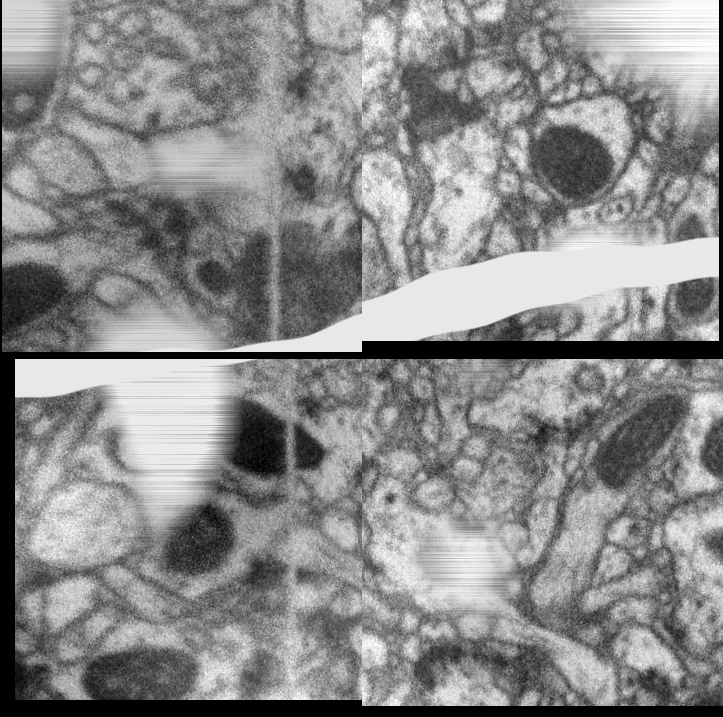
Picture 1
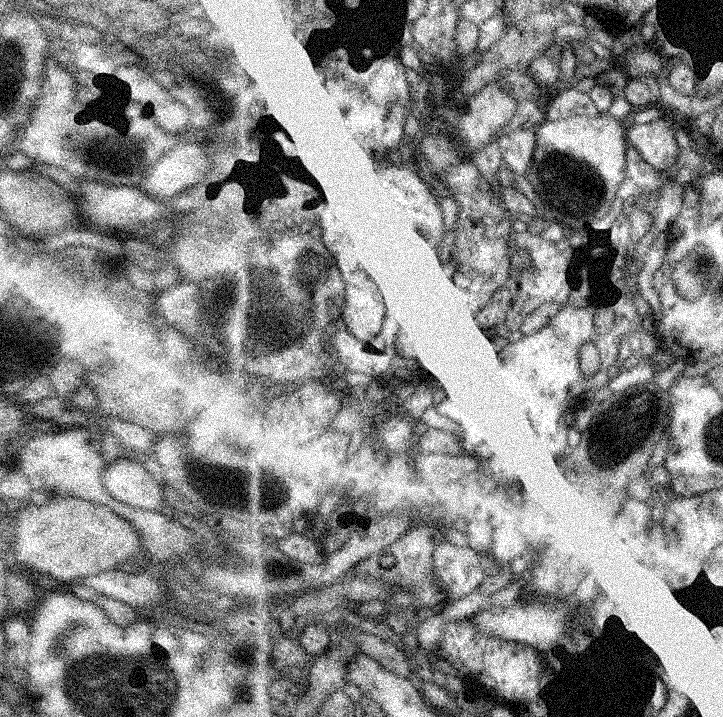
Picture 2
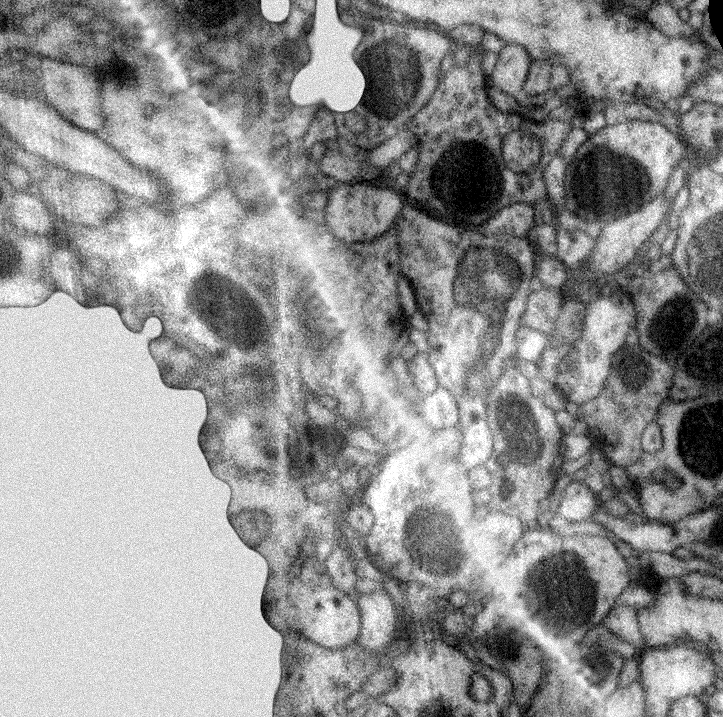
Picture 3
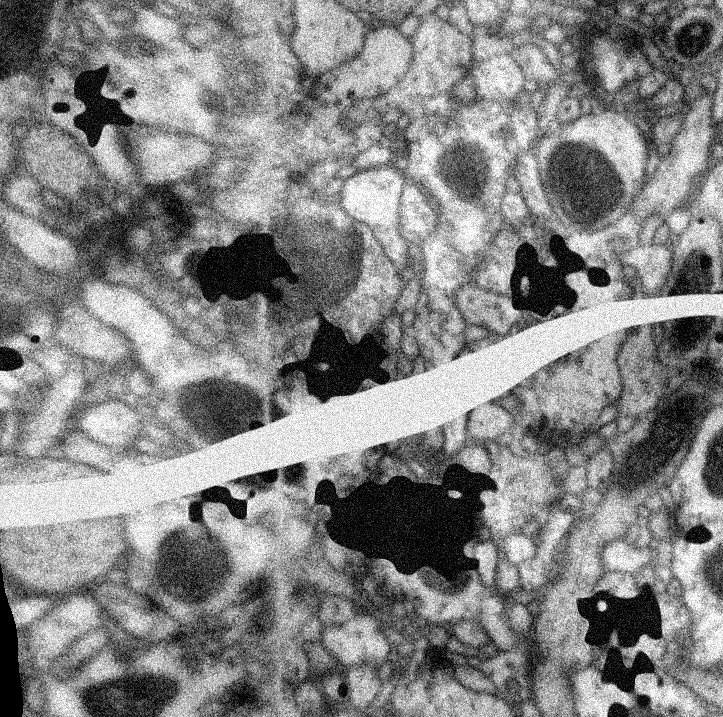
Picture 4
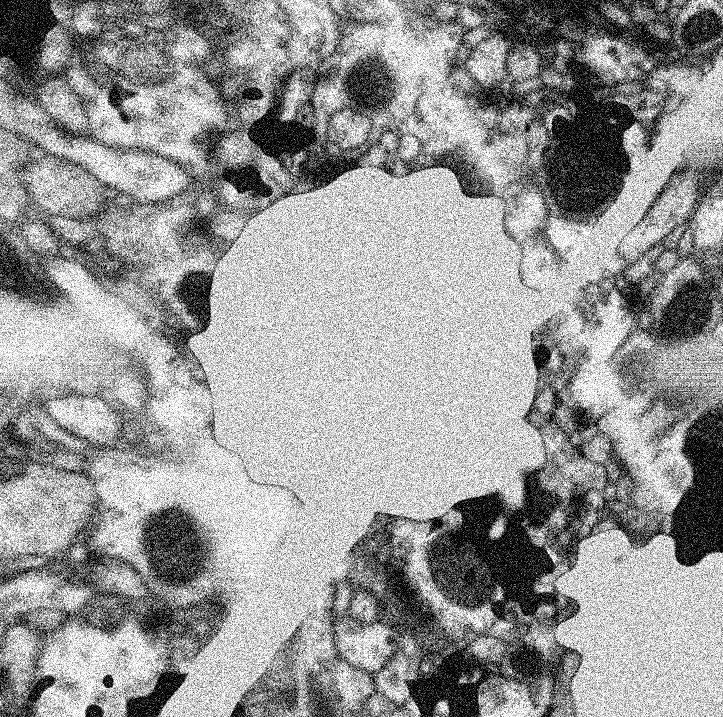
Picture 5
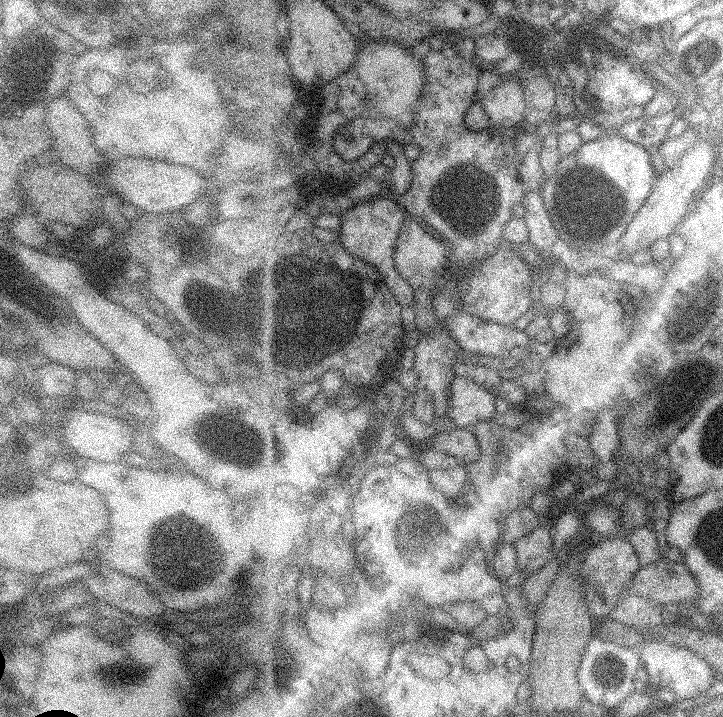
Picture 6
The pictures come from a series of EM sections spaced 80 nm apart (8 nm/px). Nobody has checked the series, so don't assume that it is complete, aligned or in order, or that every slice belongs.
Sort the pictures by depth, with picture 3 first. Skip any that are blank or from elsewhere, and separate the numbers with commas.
3, 5, 6, 4, 1, 2

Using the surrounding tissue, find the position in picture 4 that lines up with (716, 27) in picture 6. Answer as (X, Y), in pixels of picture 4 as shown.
(717, 3)

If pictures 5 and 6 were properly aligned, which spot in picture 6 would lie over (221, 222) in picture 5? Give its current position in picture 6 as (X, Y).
(223, 231)

